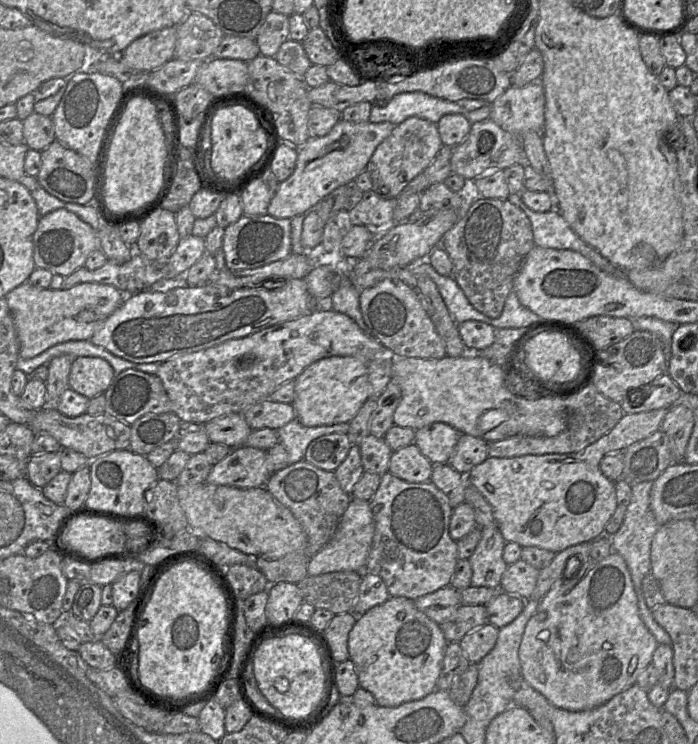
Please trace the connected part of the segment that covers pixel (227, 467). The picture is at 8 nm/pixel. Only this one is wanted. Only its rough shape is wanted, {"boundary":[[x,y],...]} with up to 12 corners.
{"boundary":[[239,446],[212,466],[205,482],[265,486],[265,450]]}

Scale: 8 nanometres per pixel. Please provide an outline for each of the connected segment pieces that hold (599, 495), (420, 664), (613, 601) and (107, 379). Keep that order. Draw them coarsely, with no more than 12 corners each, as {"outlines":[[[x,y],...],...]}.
{"outlines":[[[625,414],[580,452],[488,457],[466,476],[506,542],[558,553],[618,505],[601,459],[659,430]],[[413,600],[358,615],[359,686],[397,707],[435,691],[447,644]],[[588,560],[539,601],[518,655],[553,706],[599,707],[658,642],[626,562]],[[76,357],[69,388],[91,399],[115,376],[100,357]]]}

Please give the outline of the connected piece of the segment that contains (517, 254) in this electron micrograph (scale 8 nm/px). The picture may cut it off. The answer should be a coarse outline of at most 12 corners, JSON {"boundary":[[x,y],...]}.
{"boundary":[[481,198],[440,245],[471,305],[498,318],[535,246],[527,215]]}

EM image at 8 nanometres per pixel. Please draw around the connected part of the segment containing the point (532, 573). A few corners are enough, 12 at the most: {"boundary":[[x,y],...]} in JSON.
{"boundary":[[523,560],[508,565],[500,590],[532,597],[539,570]]}

